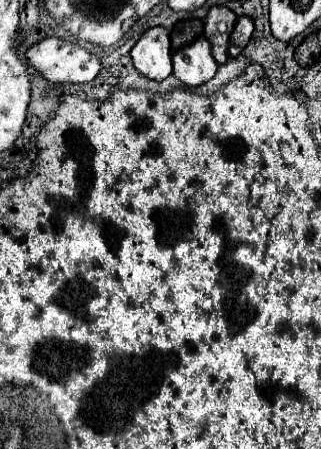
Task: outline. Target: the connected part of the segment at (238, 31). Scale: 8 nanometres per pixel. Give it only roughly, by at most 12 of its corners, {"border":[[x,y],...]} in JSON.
{"border":[[240,17],[230,35],[230,57],[238,57],[248,45],[254,23]]}

